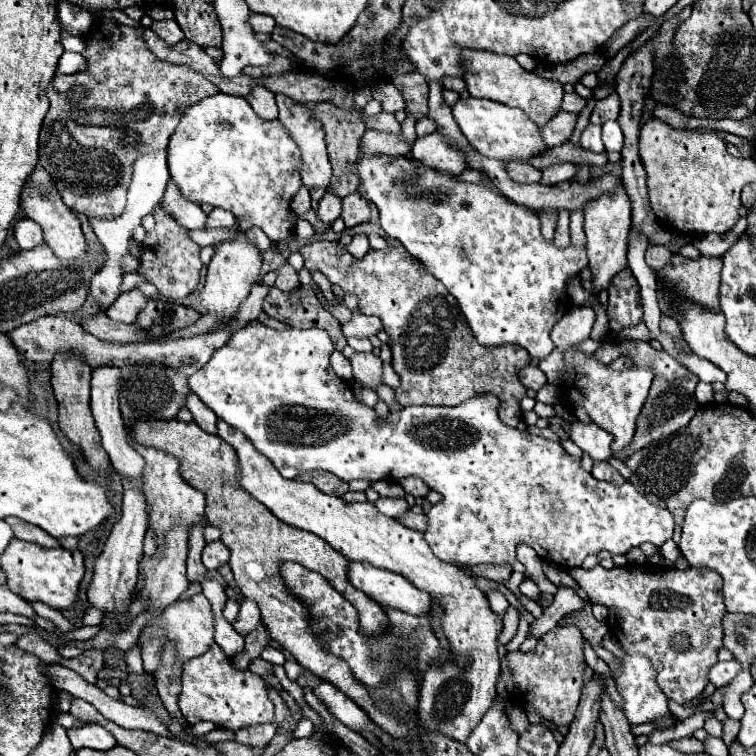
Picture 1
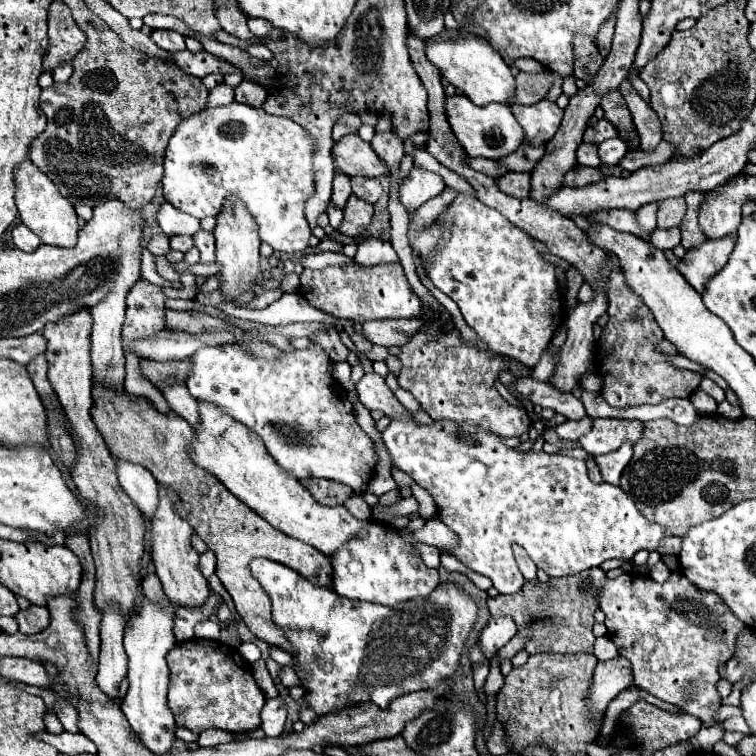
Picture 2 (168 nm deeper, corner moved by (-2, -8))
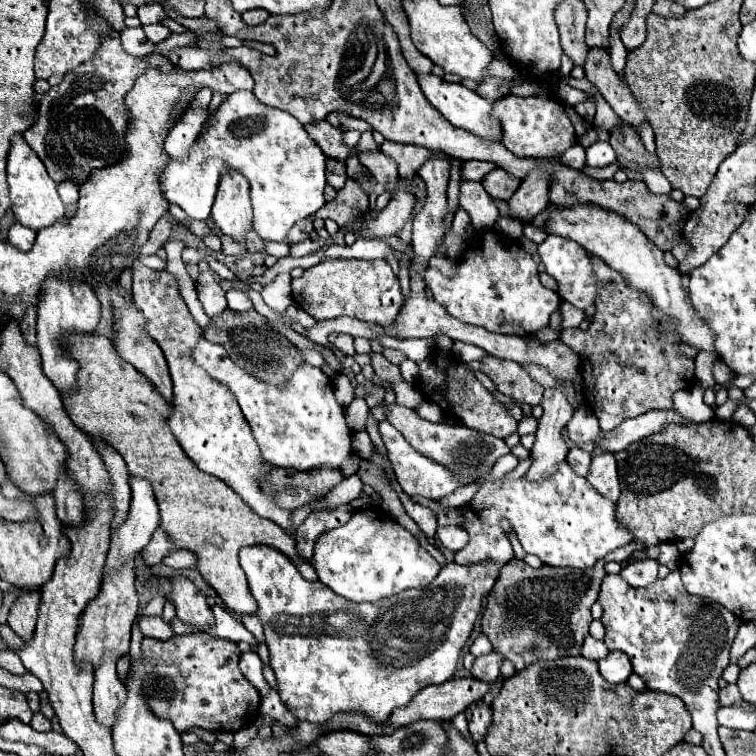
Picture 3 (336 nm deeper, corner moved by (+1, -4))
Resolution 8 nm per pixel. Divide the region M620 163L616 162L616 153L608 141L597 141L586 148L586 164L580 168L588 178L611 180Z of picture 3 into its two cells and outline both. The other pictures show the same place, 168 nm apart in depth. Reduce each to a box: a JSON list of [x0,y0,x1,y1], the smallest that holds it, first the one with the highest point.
[[586,141,616,167],[580,162,620,180]]

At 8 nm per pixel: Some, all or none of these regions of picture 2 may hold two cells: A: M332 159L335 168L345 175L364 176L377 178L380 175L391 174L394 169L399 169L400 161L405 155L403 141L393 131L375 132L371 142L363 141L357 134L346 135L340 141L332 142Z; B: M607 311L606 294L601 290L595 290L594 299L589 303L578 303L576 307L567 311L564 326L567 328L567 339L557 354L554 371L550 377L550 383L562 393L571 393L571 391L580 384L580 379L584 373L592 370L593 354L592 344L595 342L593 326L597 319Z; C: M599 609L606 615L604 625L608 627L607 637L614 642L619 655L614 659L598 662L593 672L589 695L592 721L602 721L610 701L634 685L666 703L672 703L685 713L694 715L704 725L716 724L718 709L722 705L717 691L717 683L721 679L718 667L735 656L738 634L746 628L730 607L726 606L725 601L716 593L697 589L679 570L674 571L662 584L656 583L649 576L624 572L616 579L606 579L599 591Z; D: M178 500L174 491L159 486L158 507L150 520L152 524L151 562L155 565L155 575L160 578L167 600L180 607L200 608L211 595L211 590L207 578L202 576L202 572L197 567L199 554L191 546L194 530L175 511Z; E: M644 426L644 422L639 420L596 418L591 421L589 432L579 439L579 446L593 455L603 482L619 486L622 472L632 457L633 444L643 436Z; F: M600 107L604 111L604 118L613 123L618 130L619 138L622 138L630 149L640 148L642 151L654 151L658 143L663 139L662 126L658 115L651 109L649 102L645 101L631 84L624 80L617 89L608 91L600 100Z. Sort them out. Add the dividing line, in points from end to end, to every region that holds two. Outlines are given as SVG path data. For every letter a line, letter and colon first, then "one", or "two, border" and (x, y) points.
A: two, border (371, 142), (370, 145), (373, 152), (385, 164), (389, 173)
B: one
C: two, border (619, 655), (623, 656), (630, 663), (633, 684)
D: one
E: two, border (632, 444), (625, 441), (616, 450), (598, 454), (594, 457)
F: two, border (617, 89), (629, 111), (631, 123), (638, 135), (639, 147)

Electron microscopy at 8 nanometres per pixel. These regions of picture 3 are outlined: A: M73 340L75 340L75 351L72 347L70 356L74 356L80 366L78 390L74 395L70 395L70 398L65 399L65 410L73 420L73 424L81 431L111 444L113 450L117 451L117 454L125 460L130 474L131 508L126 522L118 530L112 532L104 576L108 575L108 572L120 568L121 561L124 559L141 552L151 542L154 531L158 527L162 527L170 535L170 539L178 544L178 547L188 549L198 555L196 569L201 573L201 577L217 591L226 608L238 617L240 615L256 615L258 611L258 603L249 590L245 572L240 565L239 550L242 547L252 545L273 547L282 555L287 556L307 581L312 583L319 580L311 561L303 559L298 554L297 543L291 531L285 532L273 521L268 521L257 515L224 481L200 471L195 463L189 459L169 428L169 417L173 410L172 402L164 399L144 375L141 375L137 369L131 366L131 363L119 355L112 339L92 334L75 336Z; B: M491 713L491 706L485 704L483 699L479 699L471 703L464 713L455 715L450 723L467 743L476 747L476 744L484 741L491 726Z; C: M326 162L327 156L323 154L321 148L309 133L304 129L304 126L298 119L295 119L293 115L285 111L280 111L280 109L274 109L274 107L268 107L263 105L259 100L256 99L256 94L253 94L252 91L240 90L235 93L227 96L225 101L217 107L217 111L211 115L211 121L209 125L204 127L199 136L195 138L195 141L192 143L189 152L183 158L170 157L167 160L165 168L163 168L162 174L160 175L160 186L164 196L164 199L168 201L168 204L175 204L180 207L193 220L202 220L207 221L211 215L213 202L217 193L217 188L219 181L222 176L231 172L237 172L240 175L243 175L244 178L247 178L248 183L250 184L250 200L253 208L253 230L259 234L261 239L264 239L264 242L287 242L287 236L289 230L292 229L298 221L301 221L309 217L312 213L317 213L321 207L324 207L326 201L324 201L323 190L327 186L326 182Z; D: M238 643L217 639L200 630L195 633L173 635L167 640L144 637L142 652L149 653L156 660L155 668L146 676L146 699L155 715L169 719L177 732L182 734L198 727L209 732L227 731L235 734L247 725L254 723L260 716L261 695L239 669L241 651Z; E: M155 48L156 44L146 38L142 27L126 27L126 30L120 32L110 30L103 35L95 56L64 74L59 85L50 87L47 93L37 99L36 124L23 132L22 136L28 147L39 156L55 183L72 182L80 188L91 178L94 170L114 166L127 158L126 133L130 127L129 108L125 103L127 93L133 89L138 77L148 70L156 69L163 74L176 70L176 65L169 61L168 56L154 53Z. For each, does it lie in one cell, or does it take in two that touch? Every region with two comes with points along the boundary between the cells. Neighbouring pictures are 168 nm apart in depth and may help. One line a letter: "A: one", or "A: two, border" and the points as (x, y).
A: two, border (130, 475), (145, 478), (150, 483), (156, 498), (160, 526)
B: two, border (464, 713), (468, 732), (475, 744)
C: one
D: one
E: two, border (120, 32), (120, 45), (126, 52), (135, 55), (146, 55), (153, 52)

